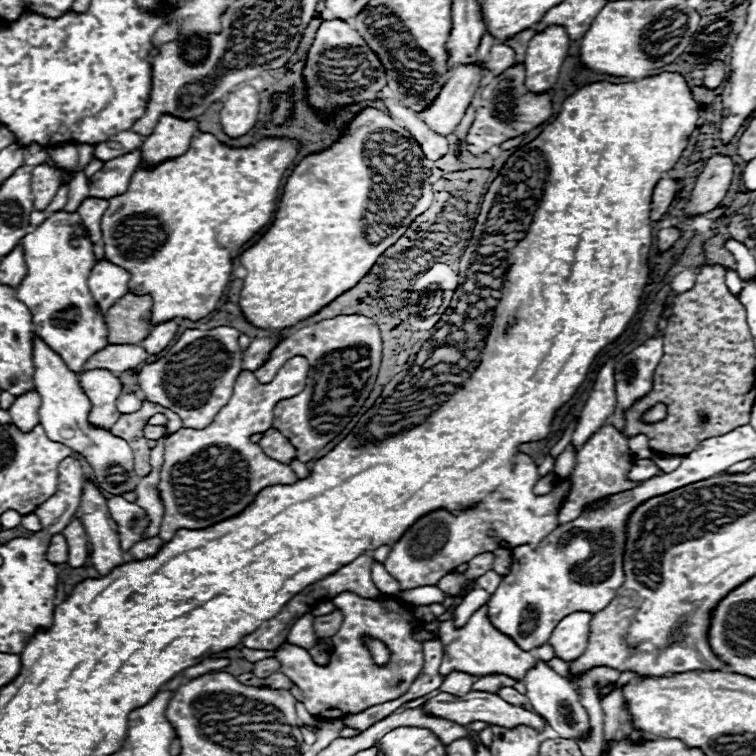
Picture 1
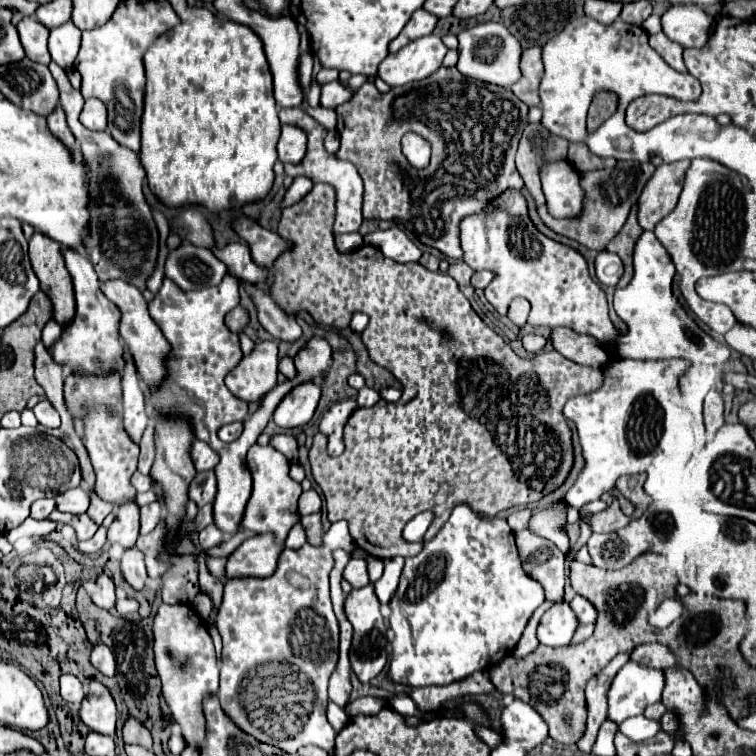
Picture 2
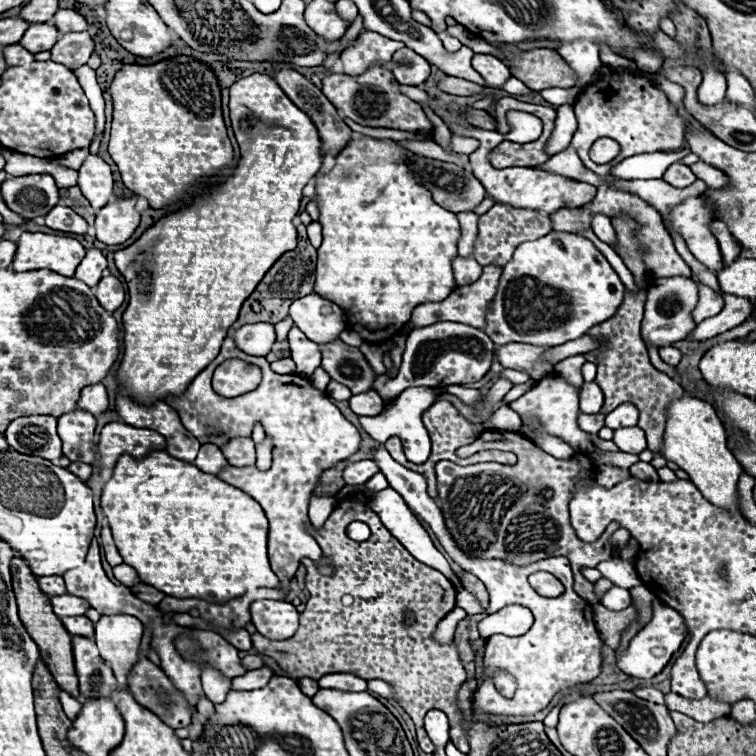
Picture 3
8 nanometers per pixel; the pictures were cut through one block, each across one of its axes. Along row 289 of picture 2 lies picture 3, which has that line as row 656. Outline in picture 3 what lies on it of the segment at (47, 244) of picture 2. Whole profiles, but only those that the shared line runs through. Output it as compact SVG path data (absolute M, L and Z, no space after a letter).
M18 556L12 560L12 578L14 578L14 594L16 594L16 600L18 600L20 620L26 626L26 630L30 632L32 640L38 644L42 662L48 666L56 684L64 692L68 692L72 698L80 698L78 676L76 676L76 670L74 670L74 656L72 656L72 636L60 624L60 618L52 612L52 606L48 604L48 596L44 596L44 592L40 592L40 588L36 584L36 576L32 576L28 564Z

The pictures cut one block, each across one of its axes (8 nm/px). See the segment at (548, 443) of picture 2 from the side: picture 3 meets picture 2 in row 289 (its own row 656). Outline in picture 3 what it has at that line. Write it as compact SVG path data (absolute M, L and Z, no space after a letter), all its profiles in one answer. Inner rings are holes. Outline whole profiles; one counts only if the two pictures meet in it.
M346 498L346 500L338 502L338 506L334 508L334 512L330 514L330 518L326 520L326 524L320 530L314 530L312 524L308 526L308 530L320 544L326 560L332 562L334 572L332 572L332 576L324 576L324 574L320 574L320 570L314 562L302 560L302 564L308 568L306 588L310 592L310 598L306 602L304 612L300 614L298 632L288 640L268 640L258 632L250 632L254 650L274 658L278 662L280 670L288 678L294 678L294 680L298 680L298 678L320 680L324 674L334 674L334 672L350 672L364 680L374 680L374 678L386 680L394 686L400 706L414 720L418 744L426 754L434 752L434 744L430 742L430 738L424 732L424 716L432 708L446 712L446 716L450 720L450 740L454 742L454 746L458 746L460 752L468 754L468 730L464 726L466 722L462 718L462 712L458 710L458 690L460 690L462 682L466 680L466 672L462 668L456 644L440 646L430 640L430 634L434 632L436 624L448 612L452 612L456 606L456 590L454 590L452 582L448 582L434 568L428 568L426 564L414 560L410 556L410 552L384 528L378 514L372 512L364 504L364 500ZM350 522L368 524L372 530L372 536L366 542L350 540L346 536L346 528ZM406 610L412 610L416 616L416 622L408 628L402 624L402 616Z

